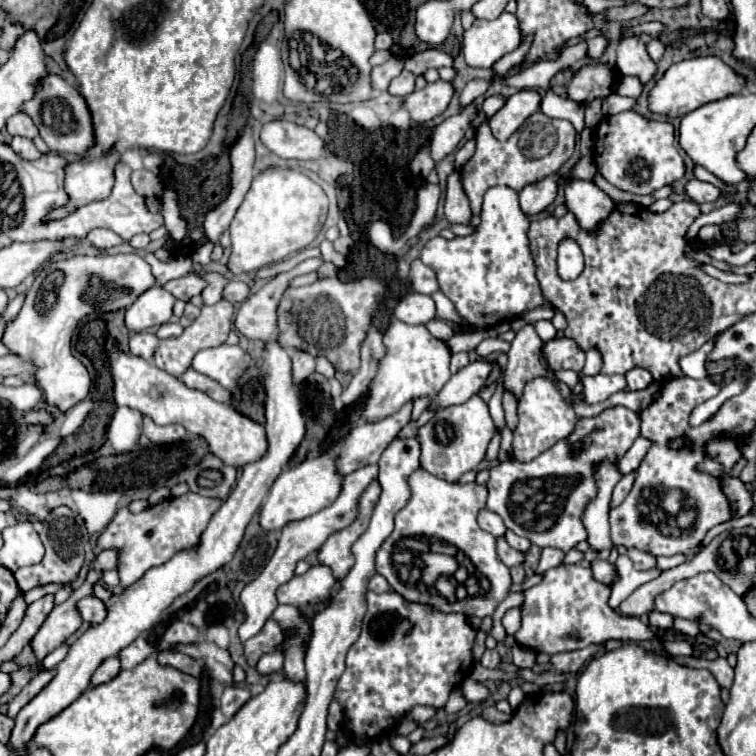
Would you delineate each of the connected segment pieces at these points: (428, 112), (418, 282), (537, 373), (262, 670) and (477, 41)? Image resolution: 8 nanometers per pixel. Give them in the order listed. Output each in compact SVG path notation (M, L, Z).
M438 79L436 83L428 83L424 89L416 89L412 95L408 95L404 107L416 123L424 123L444 113L452 95L454 85L450 81Z
M414 259L410 263L410 285L416 293L424 293L424 295L438 291L436 273L428 265L424 265L420 259Z
M524 325L514 341L510 343L510 351L508 355L508 365L504 371L504 379L502 379L502 387L504 391L510 391L516 399L522 397L522 389L524 385L534 379L534 377L544 377L552 373L548 373L546 369L542 369L538 355L542 351L542 339L538 337L534 325Z
M280 651L276 653L266 653L260 657L256 669L260 675L272 675L272 673L278 673L282 669L282 663L284 663L284 657Z
M502 13L494 21L476 19L470 29L464 31L462 53L470 67L490 69L502 55L514 51L520 45L518 19L512 13Z

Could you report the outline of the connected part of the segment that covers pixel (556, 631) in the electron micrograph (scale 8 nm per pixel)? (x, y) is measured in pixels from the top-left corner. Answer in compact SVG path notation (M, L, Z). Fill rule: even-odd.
M560 565L550 569L542 581L524 593L522 605L522 627L514 635L524 647L538 653L564 653L574 649L584 649L588 645L598 645L608 639L620 641L646 641L654 637L650 625L642 623L638 617L624 617L610 609L608 597L610 589L594 581L592 571L578 565Z

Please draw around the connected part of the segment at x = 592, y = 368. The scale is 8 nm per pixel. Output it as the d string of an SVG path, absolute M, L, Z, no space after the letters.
M590 351L586 355L586 375L598 375L602 367L602 357L598 351Z

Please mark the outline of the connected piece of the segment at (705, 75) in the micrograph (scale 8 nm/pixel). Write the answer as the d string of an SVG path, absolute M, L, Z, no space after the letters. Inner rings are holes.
M696 57L690 61L674 63L648 91L648 109L658 115L668 117L684 117L686 113L702 107L704 103L724 99L732 93L740 93L744 89L744 79L736 75L728 65L724 65L718 57Z

